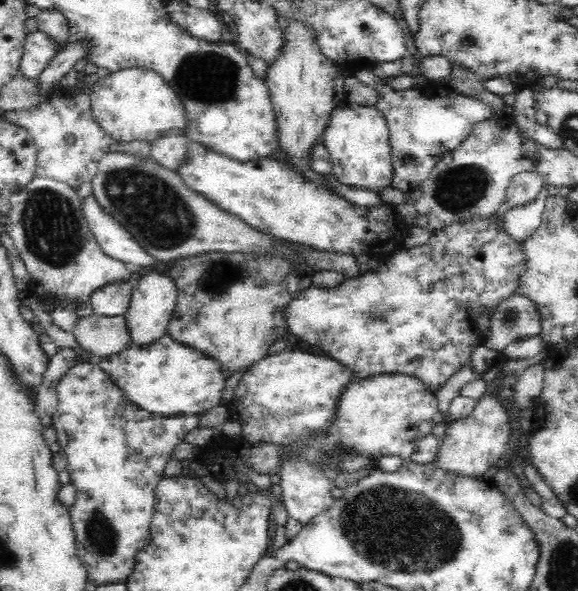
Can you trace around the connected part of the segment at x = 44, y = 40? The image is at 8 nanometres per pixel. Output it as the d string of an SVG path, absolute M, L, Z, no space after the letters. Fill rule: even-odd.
M43 32L29 33L23 42L17 72L26 76L28 80L35 80L48 66L55 54L54 43Z

